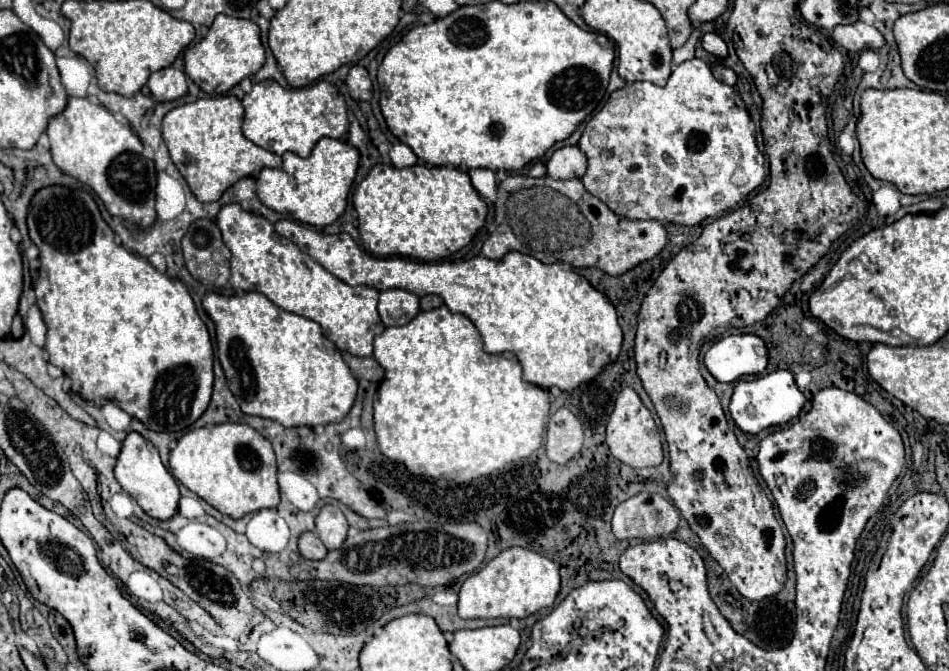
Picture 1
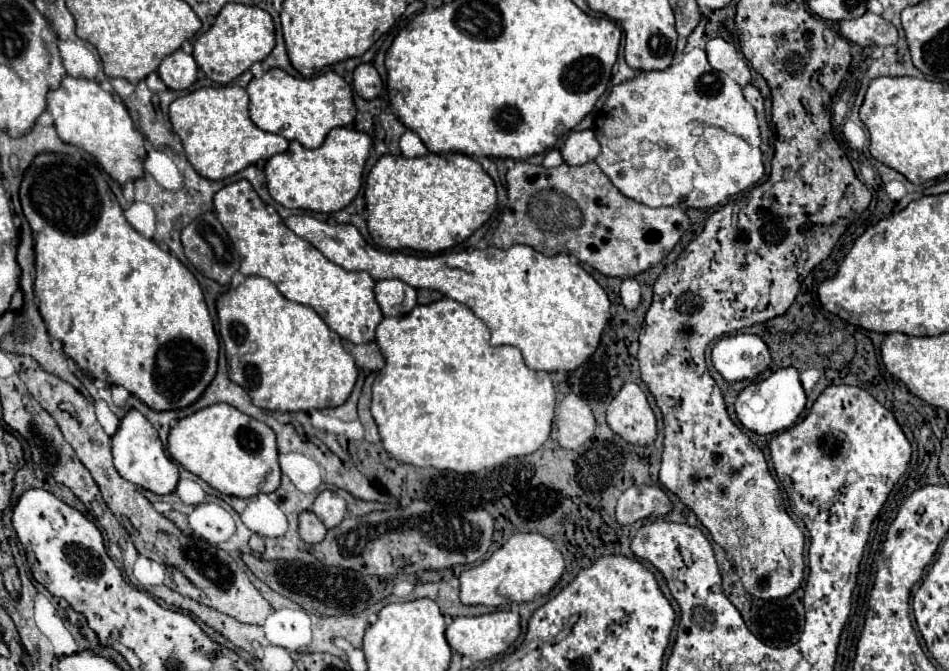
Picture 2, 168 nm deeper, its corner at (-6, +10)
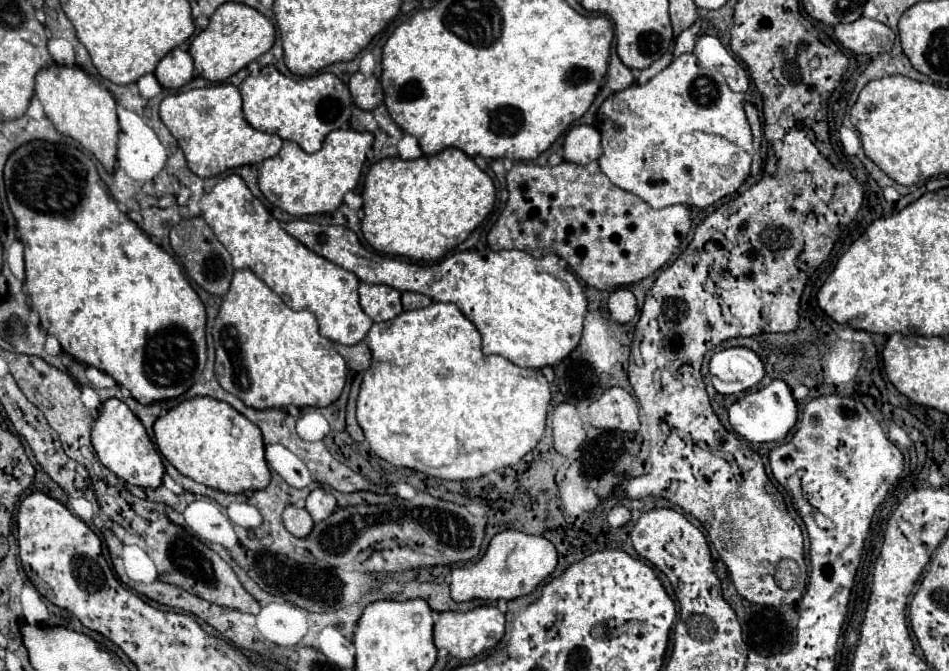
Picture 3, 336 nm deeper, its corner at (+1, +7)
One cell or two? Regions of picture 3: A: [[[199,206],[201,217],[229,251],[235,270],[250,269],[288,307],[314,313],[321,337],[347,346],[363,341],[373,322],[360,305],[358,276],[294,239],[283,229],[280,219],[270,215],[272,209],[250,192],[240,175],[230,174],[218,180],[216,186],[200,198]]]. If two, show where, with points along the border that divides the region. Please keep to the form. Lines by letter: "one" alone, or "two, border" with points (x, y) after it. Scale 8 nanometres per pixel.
A: one

